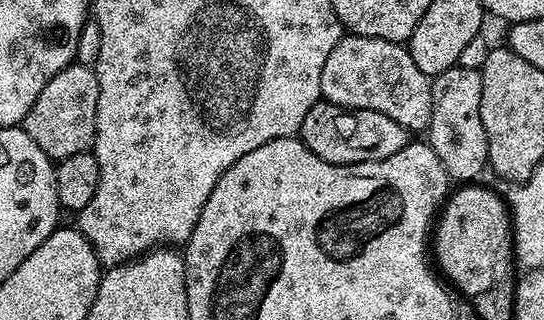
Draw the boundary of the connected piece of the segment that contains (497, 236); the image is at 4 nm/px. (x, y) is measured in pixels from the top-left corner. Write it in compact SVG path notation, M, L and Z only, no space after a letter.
M468 183L457 189L460 190L457 193L455 190L445 200L442 208L439 210L438 220L434 225L434 261L438 269L438 264L440 264L441 270L439 269L439 272L445 278L449 275L458 275L458 271L468 267L468 259L474 261L474 259L480 259L480 257L484 257L484 261L496 261L494 267L498 267L498 269L502 269L502 267L506 269L508 257L514 253L514 242L512 239L512 218L505 198L501 194L499 197L492 189L483 189L480 183Z

